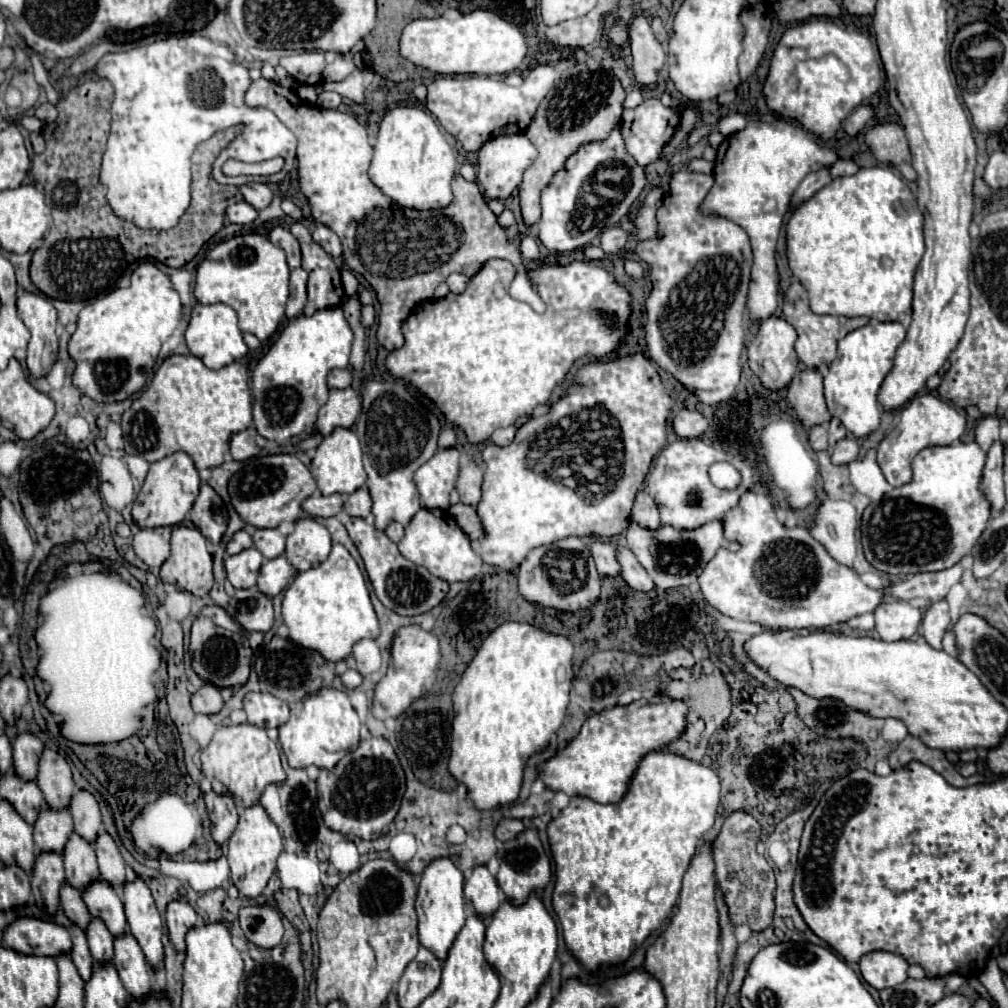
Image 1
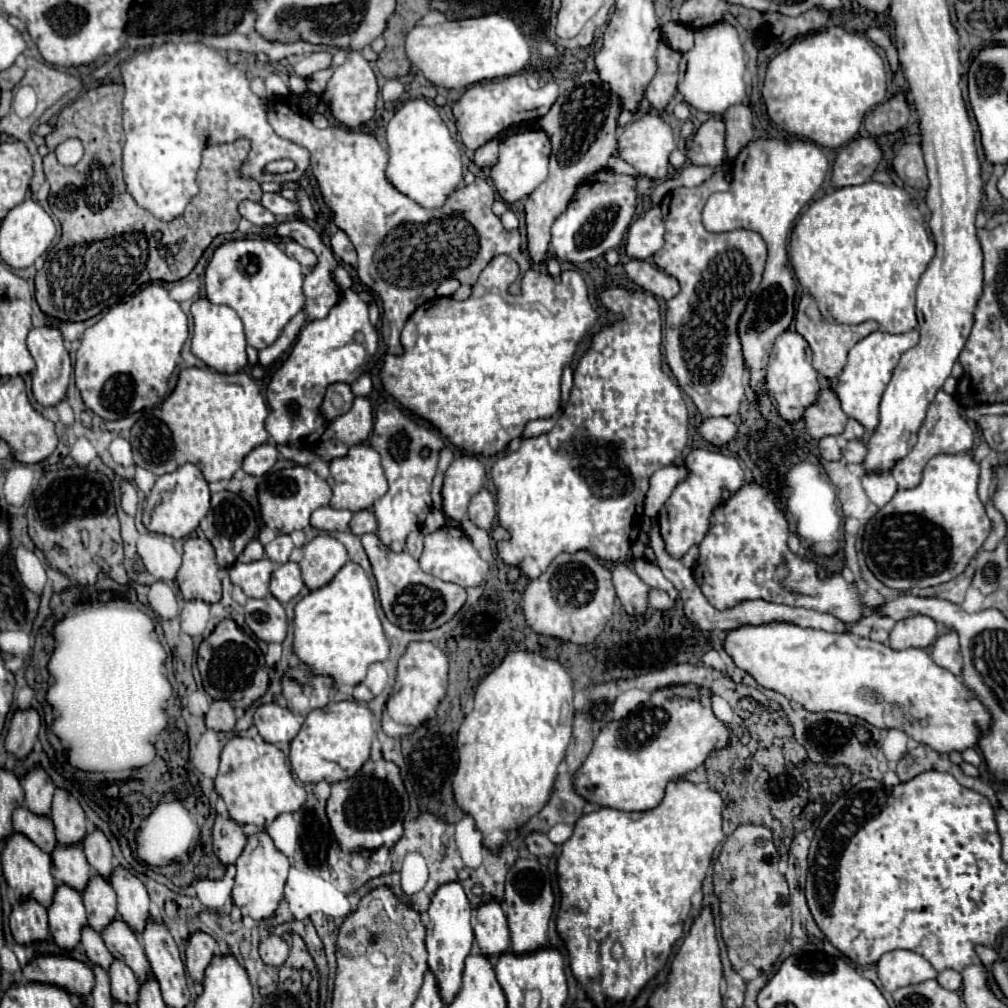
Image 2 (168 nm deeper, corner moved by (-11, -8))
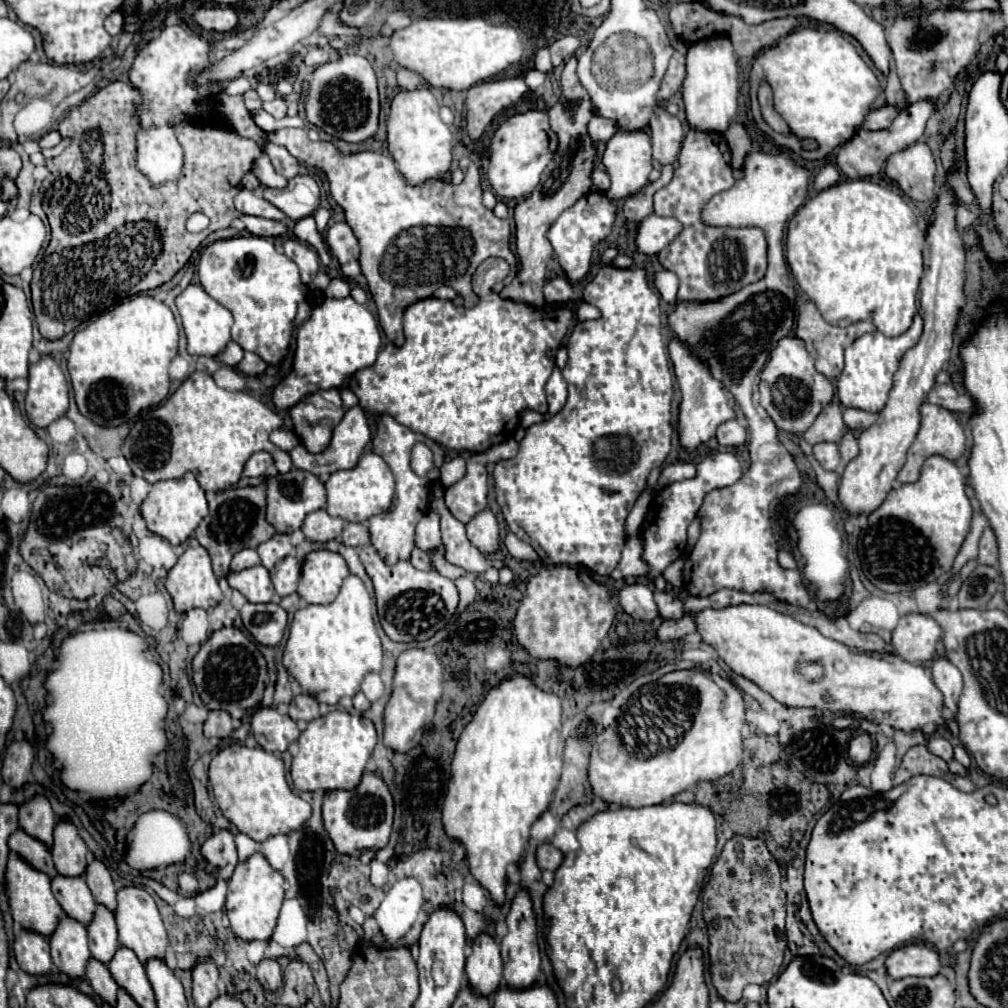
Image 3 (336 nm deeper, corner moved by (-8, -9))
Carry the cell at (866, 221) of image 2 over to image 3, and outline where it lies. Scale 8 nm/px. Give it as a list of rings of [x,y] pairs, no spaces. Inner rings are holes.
[[[859,179],[839,181],[811,197],[789,221],[787,263],[803,293],[817,305],[821,317],[837,327],[871,321],[883,335],[897,337],[911,327],[917,313],[917,289],[923,275],[925,235],[917,227],[915,213],[891,187]]]

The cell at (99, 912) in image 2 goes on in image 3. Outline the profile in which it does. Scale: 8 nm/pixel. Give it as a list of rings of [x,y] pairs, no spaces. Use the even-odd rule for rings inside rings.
[[[97,903],[95,915],[87,925],[87,933],[89,933],[91,955],[97,957],[101,963],[109,963],[113,953],[117,951],[119,939],[117,939],[115,915],[105,905]]]

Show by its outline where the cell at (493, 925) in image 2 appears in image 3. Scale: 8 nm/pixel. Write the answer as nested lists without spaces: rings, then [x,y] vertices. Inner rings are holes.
[[[479,933],[473,939],[473,947],[467,957],[467,979],[475,991],[487,997],[503,981],[501,947],[489,933]]]

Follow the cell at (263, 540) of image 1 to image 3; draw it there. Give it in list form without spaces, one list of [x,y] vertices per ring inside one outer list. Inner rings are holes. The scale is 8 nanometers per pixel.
[[[275,533],[269,541],[265,541],[257,547],[261,563],[267,569],[273,569],[279,561],[283,561],[287,555],[291,555],[291,551],[293,551],[291,539],[289,539],[289,535],[283,535],[283,533]]]

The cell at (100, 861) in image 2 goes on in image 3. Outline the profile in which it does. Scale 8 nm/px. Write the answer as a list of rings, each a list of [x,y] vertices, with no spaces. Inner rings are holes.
[[[93,859],[93,861],[89,861],[83,877],[85,877],[95,901],[103,903],[107,909],[115,911],[115,905],[117,905],[115,891],[117,889],[115,889],[111,875],[109,875],[109,869],[99,859]]]

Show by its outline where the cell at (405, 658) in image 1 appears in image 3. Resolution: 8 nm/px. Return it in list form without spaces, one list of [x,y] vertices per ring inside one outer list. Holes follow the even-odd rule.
[[[407,649],[399,655],[393,679],[393,693],[385,707],[385,733],[383,743],[395,751],[409,751],[419,743],[421,731],[433,719],[435,705],[443,691],[443,667],[435,653],[427,649]]]

